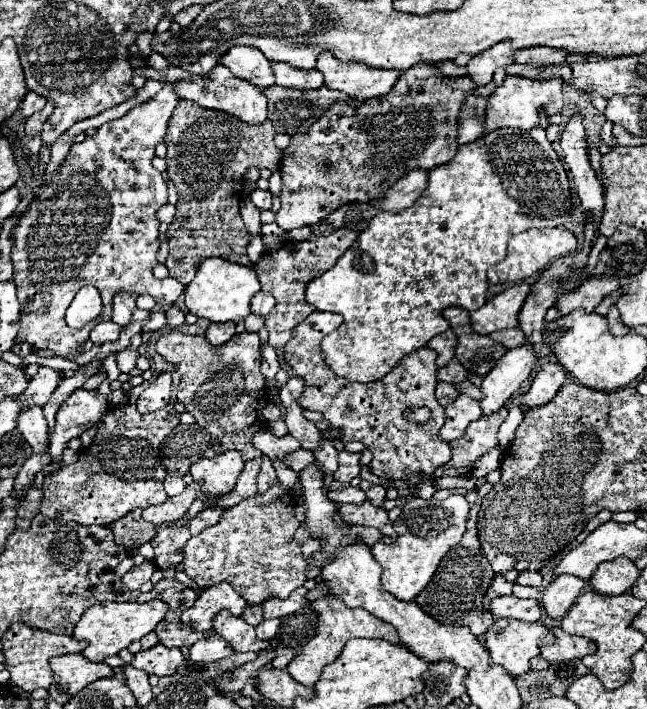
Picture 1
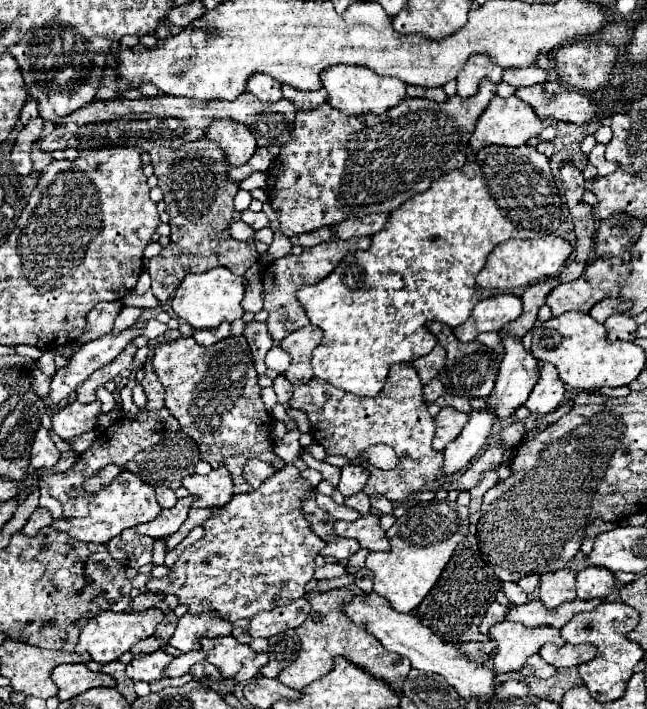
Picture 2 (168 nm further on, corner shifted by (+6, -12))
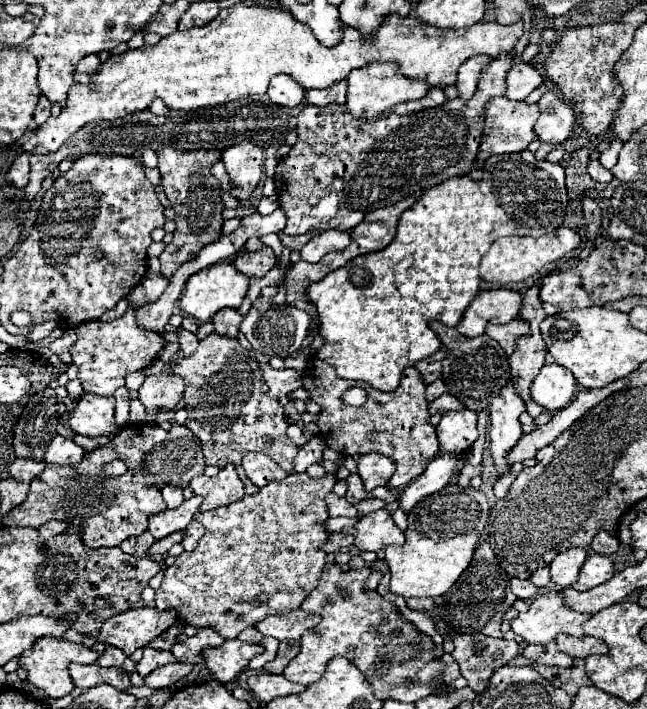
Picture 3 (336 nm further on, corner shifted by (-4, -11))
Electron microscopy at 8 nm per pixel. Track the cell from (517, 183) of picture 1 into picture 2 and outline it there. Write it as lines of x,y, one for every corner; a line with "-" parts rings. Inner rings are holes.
489,146
473,162
465,162
461,170
445,172
433,180
427,192
409,198
409,202
389,214
387,230
373,236
369,250
347,254
327,278
297,292
307,318
323,330
323,340
313,350
313,372
357,396
379,394
395,362
413,362
429,354
437,344
435,336
427,330
427,322
437,320
455,328
471,316
477,302
475,276
485,266
489,252
509,238
537,238
555,232
559,228
559,214
561,198
549,160
531,146

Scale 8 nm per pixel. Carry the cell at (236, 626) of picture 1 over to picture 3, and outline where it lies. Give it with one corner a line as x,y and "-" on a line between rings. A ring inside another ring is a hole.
231,639
221,647
207,647
207,651
203,651
203,659
219,683
229,683
247,667
251,657
263,651
263,645
249,645
239,639

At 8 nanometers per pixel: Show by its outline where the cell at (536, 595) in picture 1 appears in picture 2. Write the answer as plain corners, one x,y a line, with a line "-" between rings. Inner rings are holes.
505,582
503,584
503,592
505,592
505,596
513,602
513,604
525,604
527,602
527,594
515,584
515,582

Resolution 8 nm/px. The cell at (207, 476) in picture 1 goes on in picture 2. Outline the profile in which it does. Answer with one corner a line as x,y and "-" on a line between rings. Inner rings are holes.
225,466
211,470
207,476
189,474
183,478
183,486
195,496
193,508
223,506
233,498
233,480

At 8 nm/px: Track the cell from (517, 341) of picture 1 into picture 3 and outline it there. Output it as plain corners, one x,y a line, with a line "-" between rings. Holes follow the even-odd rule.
519,319
507,323
507,325
491,325
487,327
487,335
491,339
495,339
503,349
513,349
515,347
515,337
525,335
527,333
527,325

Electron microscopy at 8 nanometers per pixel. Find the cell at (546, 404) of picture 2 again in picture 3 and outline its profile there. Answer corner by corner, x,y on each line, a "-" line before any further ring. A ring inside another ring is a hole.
557,363
543,365
531,385
531,397
535,399
535,403
539,403
551,413
567,407
573,395
575,395
575,377
571,371
567,371

